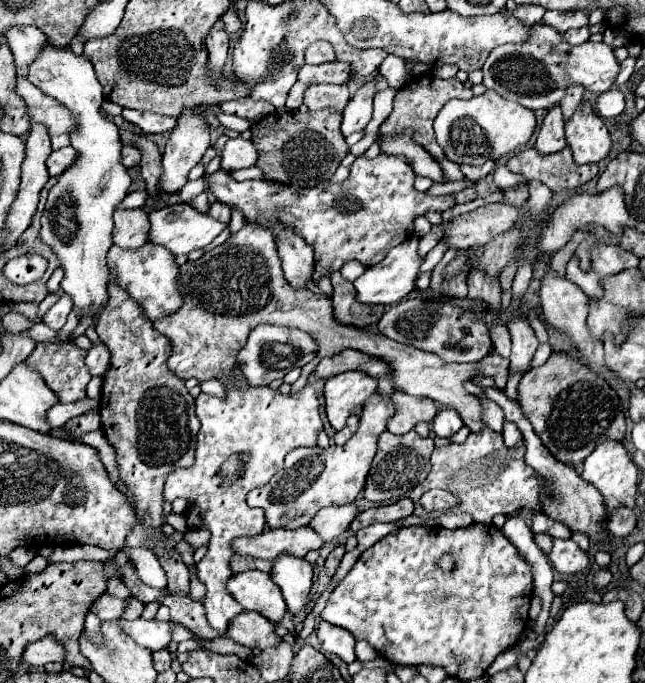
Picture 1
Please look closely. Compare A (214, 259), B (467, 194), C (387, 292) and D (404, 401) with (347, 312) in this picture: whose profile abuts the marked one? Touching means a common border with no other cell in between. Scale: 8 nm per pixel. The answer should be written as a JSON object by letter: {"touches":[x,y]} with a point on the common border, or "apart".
{"A":{"touches":[342,323]},"B":"apart","C":{"touches":[364,303]},"D":"apart"}

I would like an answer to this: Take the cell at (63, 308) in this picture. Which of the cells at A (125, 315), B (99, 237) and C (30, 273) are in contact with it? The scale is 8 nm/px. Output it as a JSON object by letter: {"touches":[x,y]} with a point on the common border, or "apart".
{"A":"apart","B":{"touches":[70,298]},"C":"apart"}

